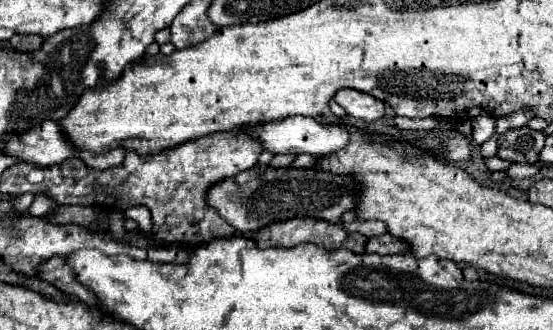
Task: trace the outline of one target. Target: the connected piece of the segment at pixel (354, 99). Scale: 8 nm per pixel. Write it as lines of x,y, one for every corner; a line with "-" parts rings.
342,88
336,92
334,100
346,110
348,116
352,118
360,118
366,122
378,120
384,116
384,104
376,98
372,98
370,94
352,90
352,88

